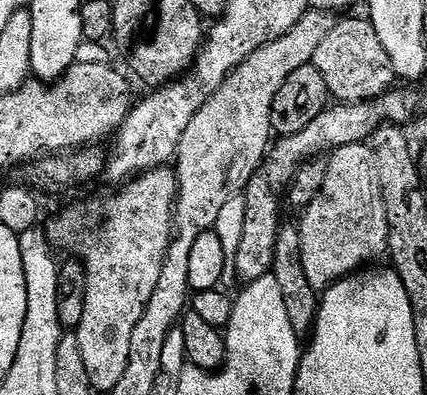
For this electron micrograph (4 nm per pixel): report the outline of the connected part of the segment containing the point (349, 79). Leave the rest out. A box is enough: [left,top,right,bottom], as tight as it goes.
[312,17,395,102]

